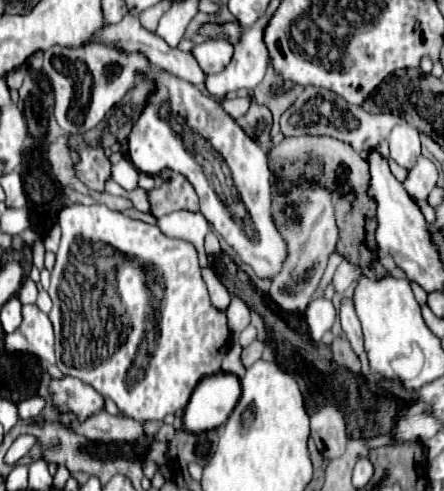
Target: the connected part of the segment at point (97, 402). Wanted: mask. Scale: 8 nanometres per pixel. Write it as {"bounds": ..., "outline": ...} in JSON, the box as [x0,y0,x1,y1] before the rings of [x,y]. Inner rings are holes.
{"bounds":[48,375,104,421],"outline":[[[62,375],[60,379],[52,377],[48,391],[50,391],[50,403],[56,409],[56,413],[70,413],[78,417],[78,421],[86,421],[104,409],[104,397],[92,385],[84,383],[82,379],[70,377],[70,375]]]}

